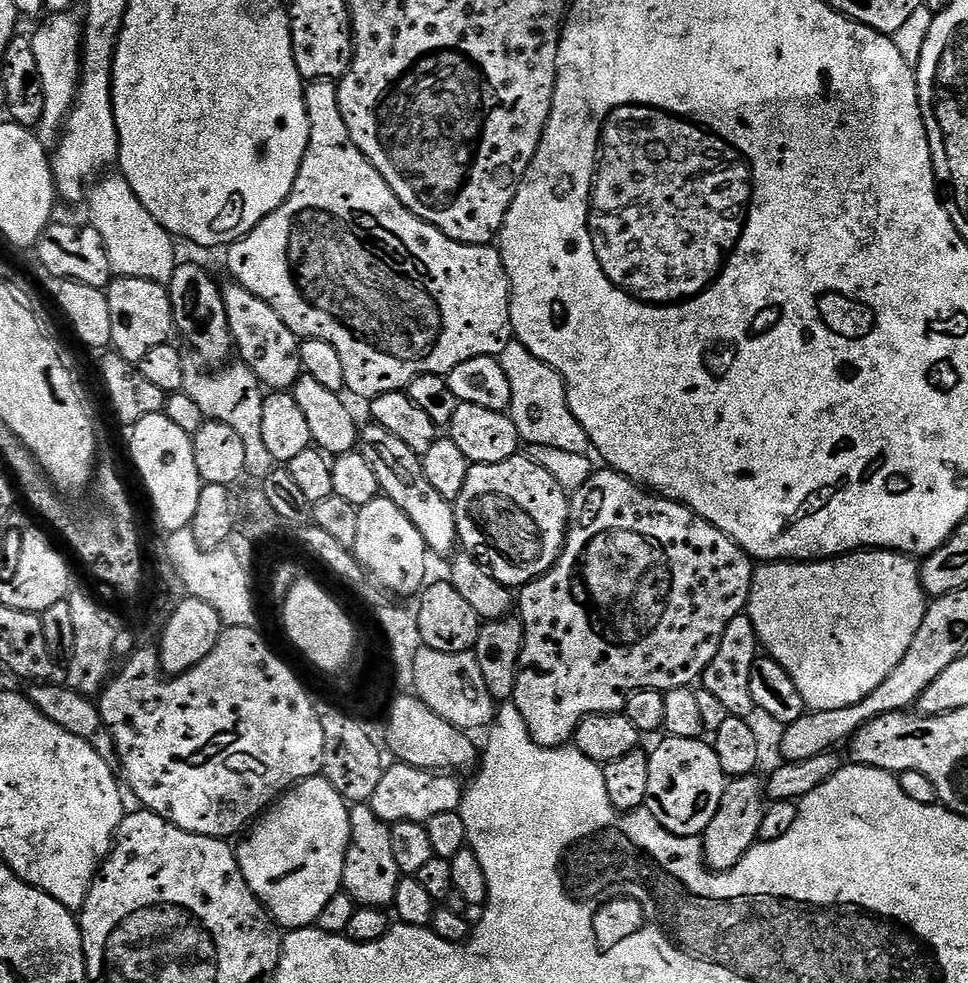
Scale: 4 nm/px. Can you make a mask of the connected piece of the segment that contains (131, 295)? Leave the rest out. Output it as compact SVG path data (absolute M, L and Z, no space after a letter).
M146 278L113 279L107 289L110 302L110 334L111 347L115 355L126 358L126 362L139 365L140 360L154 346L169 343L174 336L174 323L171 296L165 285L150 282Z

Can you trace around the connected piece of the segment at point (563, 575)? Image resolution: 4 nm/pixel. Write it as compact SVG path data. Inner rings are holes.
M593 471L589 480L571 493L568 535L564 538L564 549L556 559L556 565L544 576L531 580L518 592L518 618L524 623L524 649L511 703L515 704L518 714L522 714L522 722L526 722L530 738L543 748L565 747L575 737L577 726L587 716L599 712L623 713L624 703L632 692L653 688L666 693L675 688L695 685L703 677L706 666L710 666L714 654L718 654L718 646L722 646L722 634L726 634L726 626L730 626L730 622L734 622L734 618L747 609L748 595L752 589L752 557L745 554L738 542L722 534L718 526L710 526L706 518L694 514L694 510L690 510L685 504L653 494L620 472L603 471Z

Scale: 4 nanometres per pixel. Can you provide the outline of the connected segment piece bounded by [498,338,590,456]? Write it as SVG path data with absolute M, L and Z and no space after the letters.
M515 338L510 342L510 346L506 346L506 350L502 350L498 359L510 382L510 402L512 403L510 415L521 441L525 445L552 446L555 449L566 450L567 453L589 455L588 435L586 430L582 430L578 418L574 418L574 414L570 410L568 392L564 389L564 379L560 377L559 372L553 370L546 362L534 358L534 354L530 354L530 350L526 350L526 346L522 346L520 341Z

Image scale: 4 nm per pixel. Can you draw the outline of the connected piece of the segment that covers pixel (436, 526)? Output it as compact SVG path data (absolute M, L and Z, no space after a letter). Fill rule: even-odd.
M371 422L365 424L365 428L363 425L358 432L358 451L362 458L366 458L366 462L370 462L370 470L374 470L378 478L381 493L392 500L394 506L398 506L398 510L402 510L402 514L410 518L410 522L414 522L414 530L422 534L429 553L436 555L437 552L445 558L451 557L458 548L453 501L442 498L442 494L434 490L434 485L427 480L424 473L423 459L414 454L414 450L410 450L406 442L401 442L395 434L390 434L390 430L382 426Z

